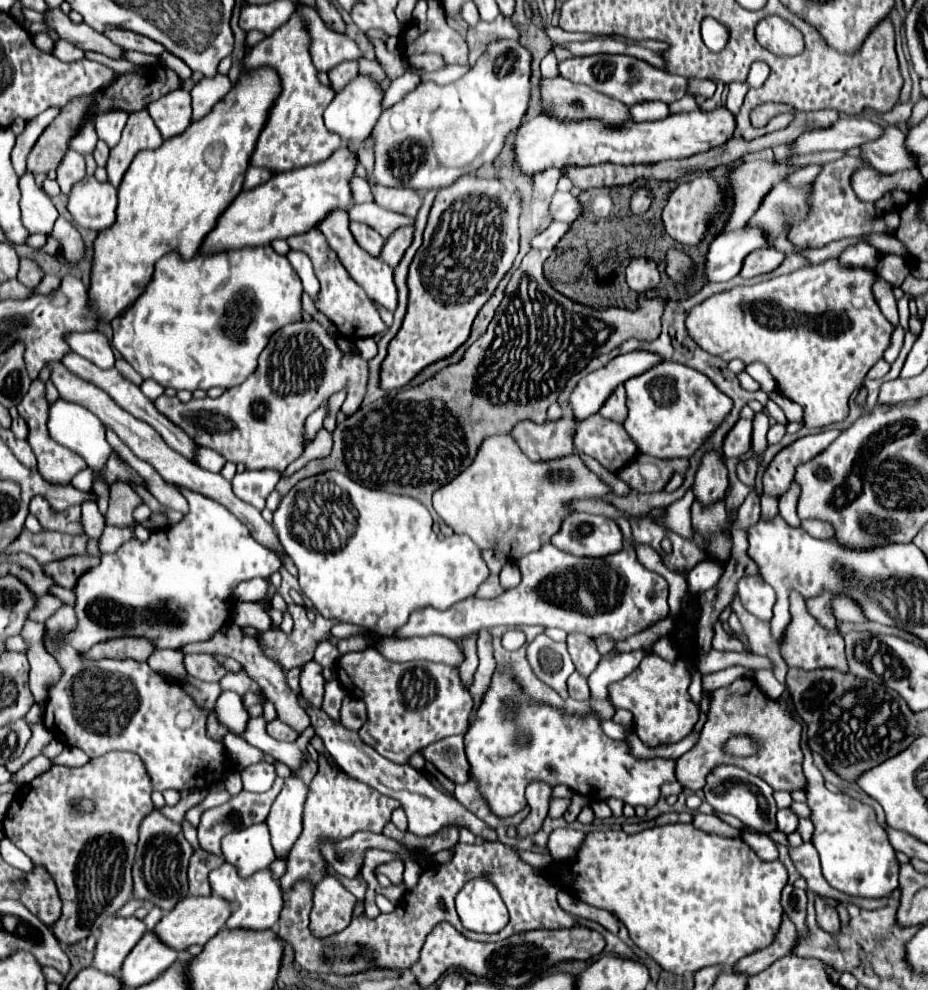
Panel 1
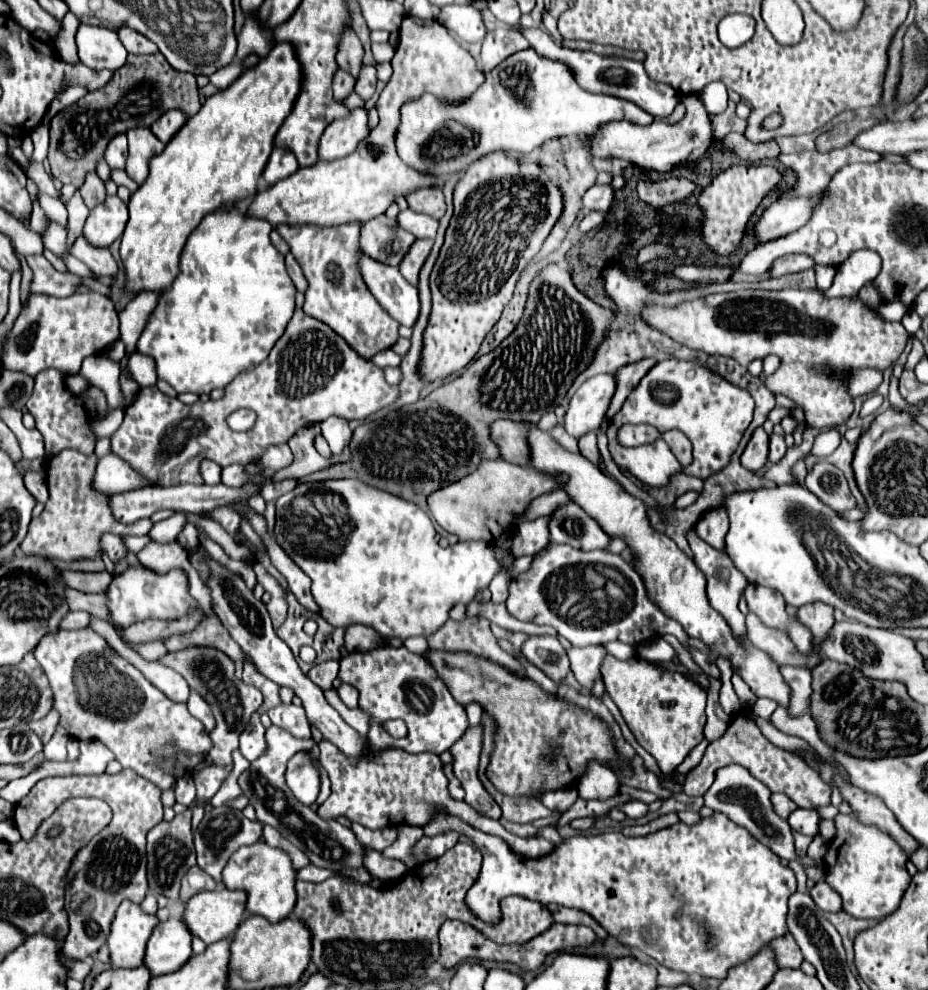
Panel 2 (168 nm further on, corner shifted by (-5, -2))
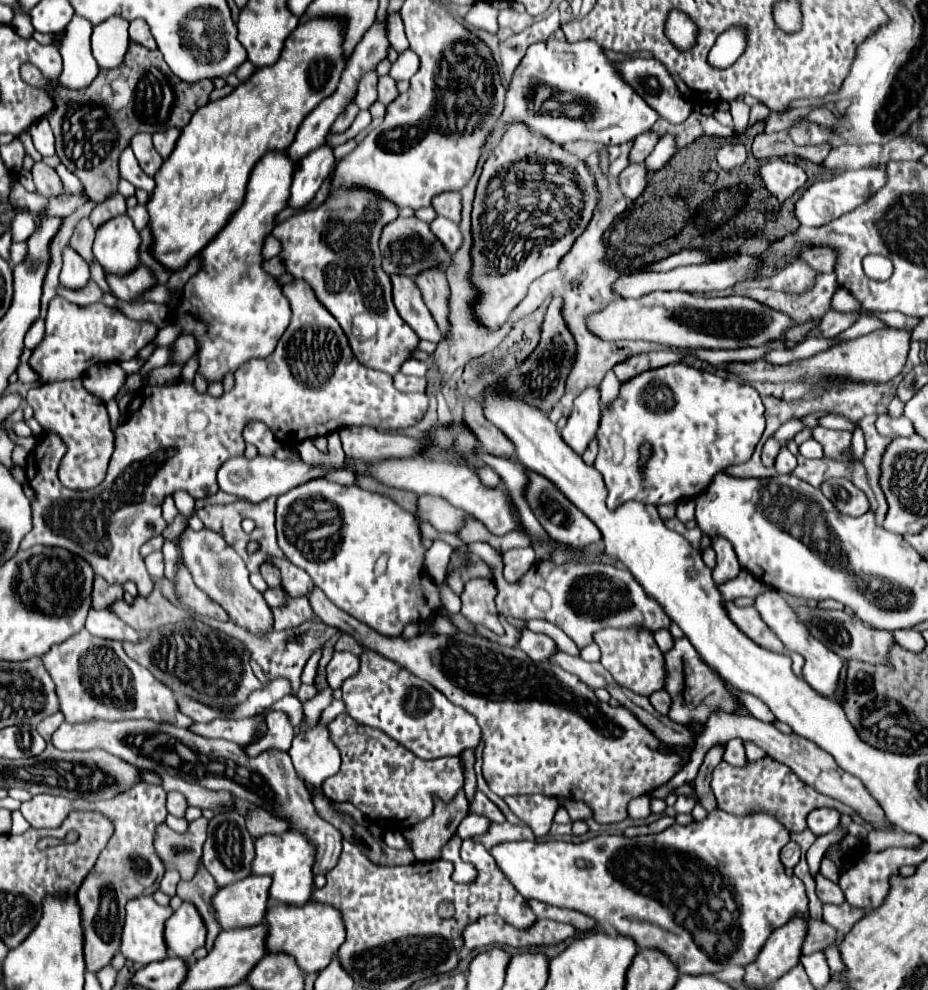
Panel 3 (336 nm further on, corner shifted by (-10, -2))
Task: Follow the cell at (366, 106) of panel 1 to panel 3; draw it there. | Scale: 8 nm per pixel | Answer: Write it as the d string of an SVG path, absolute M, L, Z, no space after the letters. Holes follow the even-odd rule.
M324 144L318 150L312 150L306 158L302 158L294 170L294 182L292 182L292 196L288 206L290 208L302 208L306 206L316 192L320 190L322 182L328 178L328 174L334 168L334 148Z

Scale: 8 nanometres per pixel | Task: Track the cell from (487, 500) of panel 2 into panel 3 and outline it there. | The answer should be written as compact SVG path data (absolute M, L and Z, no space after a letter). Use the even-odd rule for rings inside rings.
M424 494L418 498L418 516L440 532L460 532L468 514L454 508L446 498Z

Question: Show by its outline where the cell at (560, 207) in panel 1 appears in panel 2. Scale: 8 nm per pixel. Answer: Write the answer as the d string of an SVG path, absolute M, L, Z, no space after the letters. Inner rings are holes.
M599 184L593 186L585 198L583 198L583 208L589 210L609 210L615 198L615 188L611 184Z

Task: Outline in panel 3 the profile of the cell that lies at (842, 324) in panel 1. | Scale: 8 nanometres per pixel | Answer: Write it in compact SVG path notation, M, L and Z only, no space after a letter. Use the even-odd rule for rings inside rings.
M650 292L634 300L616 300L610 302L608 308L596 312L588 318L588 328L606 340L646 340L646 342L660 342L672 344L676 348L746 348L746 346L766 346L770 342L780 340L786 330L794 326L794 320L786 312L772 310L770 306L756 302L746 296L700 296L690 292Z

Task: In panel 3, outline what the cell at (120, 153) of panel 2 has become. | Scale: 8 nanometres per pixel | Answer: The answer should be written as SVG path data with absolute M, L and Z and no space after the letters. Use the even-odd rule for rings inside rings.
M130 146L120 154L118 166L120 166L120 176L124 180L128 180L130 184L134 184L136 188L146 190L148 194L154 190L154 180L142 172L142 168L138 166L138 160L134 158L134 152L132 152Z

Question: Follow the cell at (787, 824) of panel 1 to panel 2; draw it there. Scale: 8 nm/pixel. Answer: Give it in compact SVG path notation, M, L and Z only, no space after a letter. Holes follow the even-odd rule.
M797 808L795 812L791 812L787 822L795 832L801 832L801 834L807 834L807 836L817 836L821 816L819 816L817 810L801 810L801 808Z

